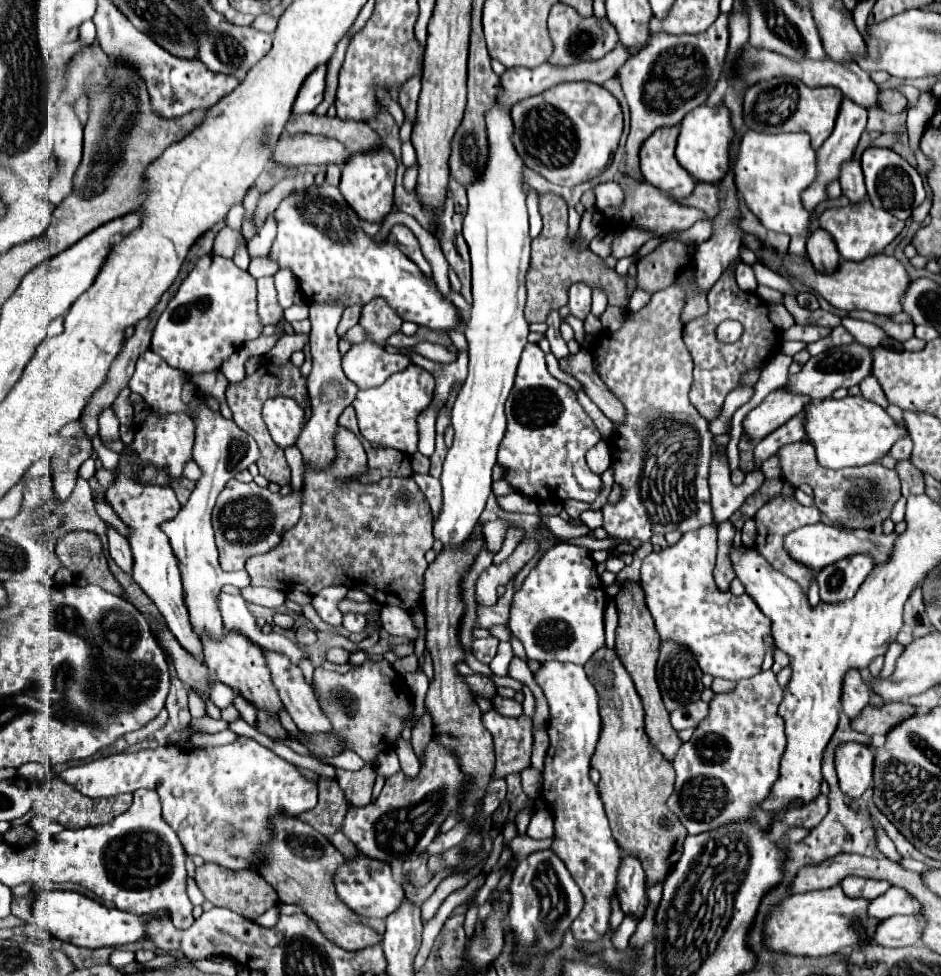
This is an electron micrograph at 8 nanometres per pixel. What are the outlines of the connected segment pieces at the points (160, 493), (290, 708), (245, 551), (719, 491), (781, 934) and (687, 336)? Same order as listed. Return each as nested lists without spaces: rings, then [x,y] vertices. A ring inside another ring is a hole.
[[[120,461],[118,465],[118,479],[112,489],[106,491],[108,503],[112,509],[120,515],[124,523],[130,527],[130,547],[134,553],[134,581],[144,589],[144,593],[152,599],[152,603],[158,607],[160,615],[164,617],[168,629],[174,633],[178,643],[192,655],[202,655],[202,643],[196,639],[196,633],[192,631],[192,623],[188,623],[188,609],[184,607],[184,595],[180,587],[180,569],[176,563],[176,557],[172,555],[168,537],[158,529],[158,525],[166,519],[176,517],[180,511],[180,501],[176,499],[176,493],[168,487],[142,487],[132,481],[132,475],[136,475],[140,469],[126,465]]]
[[[264,651],[264,659],[280,701],[284,703],[284,709],[298,725],[298,729],[306,733],[330,731],[330,723],[322,715],[318,701],[314,699],[314,691],[306,683],[302,669],[276,651]]]
[[[230,479],[214,507],[214,523],[218,523],[216,545],[220,551],[220,567],[224,571],[238,571],[244,569],[248,557],[274,549],[280,543],[282,535],[300,519],[300,503],[300,493],[290,493],[288,497],[272,499],[270,489],[266,487]]]
[[[714,447],[714,457],[710,465],[710,493],[712,493],[712,511],[716,523],[730,519],[730,515],[750,497],[758,491],[758,487],[764,483],[764,473],[754,471],[754,479],[744,479],[742,485],[734,485],[730,481],[730,469],[728,461],[718,457]]]
[[[838,885],[830,887],[830,889],[822,889],[822,891],[790,895],[788,899],[776,903],[768,911],[768,915],[764,919],[764,947],[772,953],[824,957],[824,955],[832,955],[844,947],[858,945],[860,937],[850,927],[850,923],[854,919],[860,919],[870,937],[874,935],[874,929],[880,923],[866,915],[866,907],[868,907],[866,899],[846,897]]]
[[[724,271],[724,275],[716,281],[712,291],[708,293],[708,313],[702,317],[692,319],[684,325],[684,343],[694,359],[694,383],[690,389],[690,401],[692,405],[704,415],[706,419],[720,417],[722,405],[726,395],[740,387],[740,379],[758,367],[758,363],[766,363],[768,357],[776,355],[780,345],[780,331],[768,317],[766,303],[756,295],[756,303],[748,303],[748,293],[742,291],[736,283],[736,277],[732,271]],[[734,319],[742,323],[744,333],[736,343],[720,343],[716,339],[716,327],[720,321]]]

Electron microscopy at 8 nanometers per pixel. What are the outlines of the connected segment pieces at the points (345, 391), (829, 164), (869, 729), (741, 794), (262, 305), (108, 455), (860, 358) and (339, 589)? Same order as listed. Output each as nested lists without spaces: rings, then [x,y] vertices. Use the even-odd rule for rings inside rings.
[[[310,305],[310,347],[312,347],[312,371],[308,375],[308,393],[312,399],[312,419],[304,427],[304,431],[298,435],[298,449],[302,451],[304,459],[314,463],[316,467],[326,467],[334,459],[334,431],[338,417],[342,411],[352,405],[358,387],[344,375],[342,371],[342,359],[338,353],[338,335],[336,327],[340,323],[344,307],[336,305]]]
[[[846,97],[842,99],[842,105],[840,105],[840,113],[836,117],[836,127],[832,131],[832,135],[826,139],[826,143],[818,149],[818,177],[814,181],[812,187],[808,187],[808,191],[802,193],[802,203],[804,207],[812,213],[812,223],[816,223],[814,219],[814,207],[822,201],[826,201],[826,185],[832,181],[832,179],[838,179],[838,171],[840,171],[840,165],[844,161],[848,161],[852,155],[854,155],[854,149],[858,145],[858,139],[862,135],[862,131],[866,129],[866,119],[868,119],[868,109],[866,107],[860,107],[852,101],[848,101]]]
[[[884,703],[882,707],[864,707],[860,713],[860,719],[850,719],[850,727],[854,731],[866,733],[866,735],[886,735],[888,729],[892,729],[902,719],[916,713],[916,707],[906,703]]]
[[[764,671],[752,679],[742,679],[730,693],[714,695],[708,703],[708,717],[696,725],[690,741],[682,743],[674,757],[676,785],[668,799],[668,809],[680,819],[690,835],[700,835],[728,823],[742,823],[744,819],[752,819],[752,815],[756,815],[756,823],[760,823],[760,827],[772,829],[776,823],[776,819],[768,817],[766,811],[760,811],[760,803],[768,799],[772,783],[780,777],[780,759],[786,747],[784,719],[778,715],[782,695],[784,691],[776,683],[776,675],[772,675],[772,671]]]
[[[272,277],[258,279],[258,317],[262,325],[274,325],[284,317],[284,309],[276,307]]]
[[[95,435],[92,439],[93,449],[96,451],[98,458],[102,461],[104,469],[114,469],[119,460],[119,453],[116,453],[102,444],[99,435]]]
[[[854,341],[852,345],[832,347],[830,351],[824,351],[816,357],[810,357],[808,363],[804,363],[796,375],[788,377],[788,383],[784,385],[784,389],[792,395],[808,395],[810,399],[826,399],[840,387],[858,385],[870,373],[872,373],[870,349]]]
[[[332,585],[332,587],[324,587],[320,593],[316,593],[316,597],[312,599],[312,605],[316,609],[316,613],[322,617],[322,621],[330,623],[330,625],[340,625],[342,623],[342,614],[338,609],[340,599],[346,597],[346,587],[344,585]]]

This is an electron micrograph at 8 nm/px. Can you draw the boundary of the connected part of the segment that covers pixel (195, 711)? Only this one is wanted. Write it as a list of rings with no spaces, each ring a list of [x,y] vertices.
[[[190,689],[190,691],[188,691],[188,699],[190,699],[190,713],[192,713],[192,717],[202,717],[202,715],[206,715],[206,711],[204,711],[204,701],[202,701],[202,697],[200,697],[198,691]]]

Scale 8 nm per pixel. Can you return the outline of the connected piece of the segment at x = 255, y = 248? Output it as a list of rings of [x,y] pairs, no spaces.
[[[270,215],[266,225],[248,241],[248,253],[250,257],[266,257],[270,251],[270,245],[276,237],[276,225],[274,225],[274,217]]]

